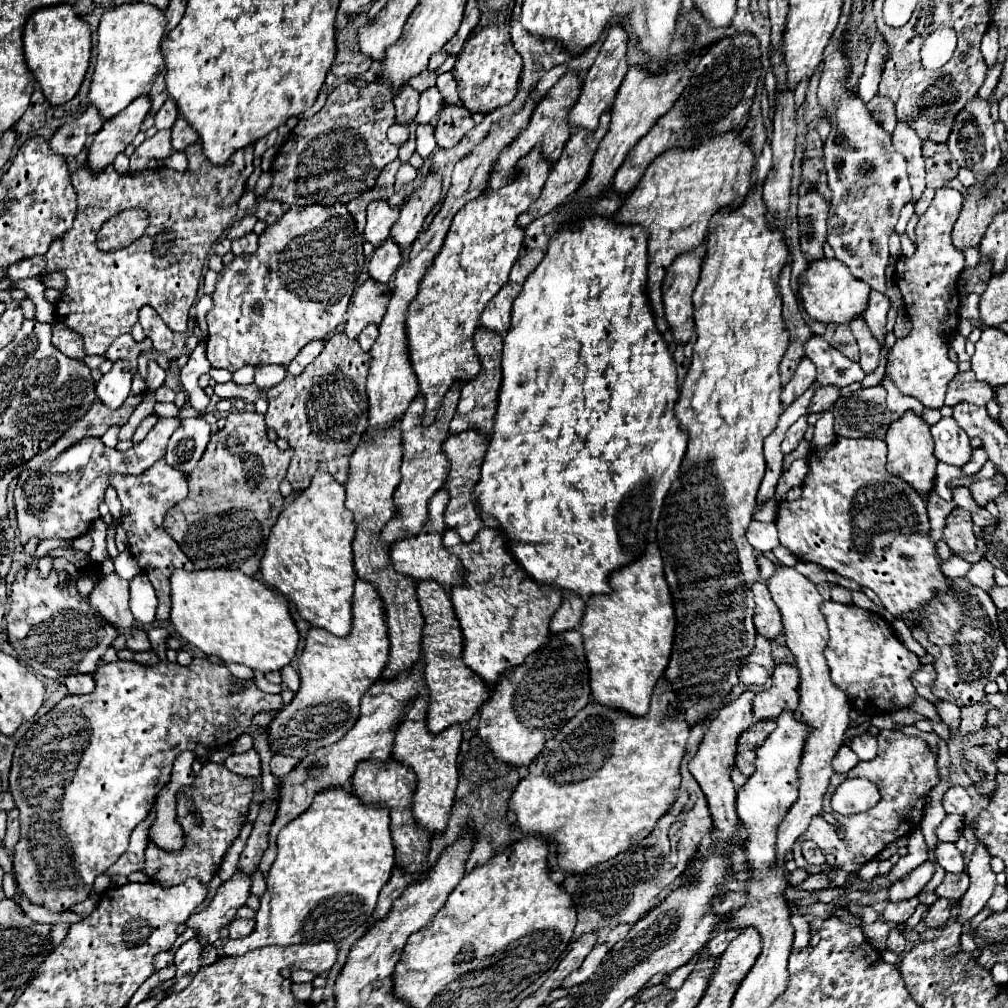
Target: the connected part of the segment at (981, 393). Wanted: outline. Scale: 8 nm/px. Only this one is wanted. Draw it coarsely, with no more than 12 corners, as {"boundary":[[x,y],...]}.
{"boundary":[[972,371],[958,373],[946,391],[946,405],[986,405],[994,391]]}

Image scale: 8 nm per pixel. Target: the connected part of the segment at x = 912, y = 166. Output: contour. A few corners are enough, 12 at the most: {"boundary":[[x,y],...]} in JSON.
{"boundary":[[898,123],[892,145],[908,161],[912,203],[926,189],[922,141]]}

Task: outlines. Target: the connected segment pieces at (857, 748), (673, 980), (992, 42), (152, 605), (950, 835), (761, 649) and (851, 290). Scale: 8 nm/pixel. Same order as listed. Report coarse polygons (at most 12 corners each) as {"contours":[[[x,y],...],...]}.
{"contours":[[[868,731],[854,735],[846,745],[862,759],[876,757],[876,737]],[[698,957],[671,975],[662,984],[678,990],[698,962]],[[990,27],[982,37],[986,65],[996,63],[998,35]],[[144,573],[130,581],[130,609],[142,625],[154,623],[158,597]],[[946,815],[936,829],[938,841],[956,841],[964,831],[964,817]],[[756,637],[756,647],[746,659],[772,673],[770,641]],[[836,259],[802,275],[806,313],[820,323],[862,317],[870,289]]]}

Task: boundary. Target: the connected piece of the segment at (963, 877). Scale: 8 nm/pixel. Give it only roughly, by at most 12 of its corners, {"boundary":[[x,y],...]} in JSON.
{"boundary":[[946,873],[936,895],[958,901],[970,879],[966,873]]}

